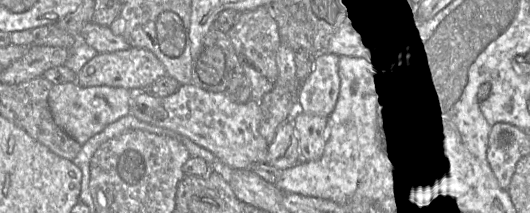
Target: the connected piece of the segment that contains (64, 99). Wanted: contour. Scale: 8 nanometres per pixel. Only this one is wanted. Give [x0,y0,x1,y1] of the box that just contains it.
[48,82,133,146]

